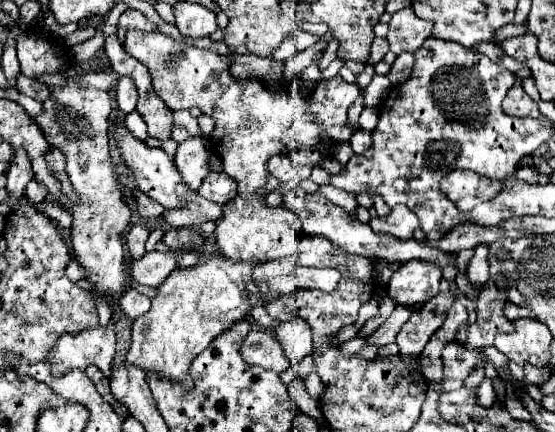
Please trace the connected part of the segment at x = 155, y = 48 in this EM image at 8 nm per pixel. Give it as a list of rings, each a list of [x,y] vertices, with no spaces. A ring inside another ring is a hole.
[[[127,31],[125,39],[125,51],[141,61],[151,75],[153,91],[163,99],[163,103],[171,109],[191,109],[197,107],[201,113],[211,115],[215,119],[215,128],[210,135],[210,139],[215,148],[215,153],[223,161],[223,171],[237,181],[237,197],[231,199],[223,207],[223,215],[217,221],[215,227],[215,239],[219,245],[219,251],[233,261],[271,261],[271,259],[283,259],[289,257],[297,251],[299,245],[299,235],[301,235],[301,221],[297,215],[287,209],[287,207],[269,207],[265,201],[265,185],[267,185],[267,161],[273,155],[279,155],[287,149],[287,153],[303,151],[303,149],[315,149],[323,139],[331,139],[335,143],[345,143],[351,139],[353,131],[359,129],[359,125],[351,125],[347,119],[347,109],[351,103],[359,97],[359,87],[355,83],[343,81],[339,75],[333,79],[323,79],[317,83],[317,87],[311,91],[311,95],[303,95],[301,89],[295,85],[281,89],[269,89],[257,79],[245,79],[239,81],[231,77],[229,57],[221,57],[209,49],[199,49],[199,47],[189,47],[187,43],[175,41],[159,31],[143,33],[143,31]]]

